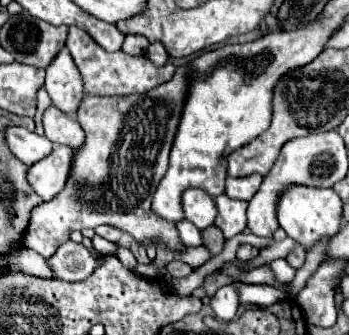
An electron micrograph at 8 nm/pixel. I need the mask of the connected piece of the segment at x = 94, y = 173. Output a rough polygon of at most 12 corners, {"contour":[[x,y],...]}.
{"contour":[[190,67],[124,97],[84,97],[86,133],[60,197],[22,245],[52,257],[112,225],[186,245],[152,195],[168,169]]}

